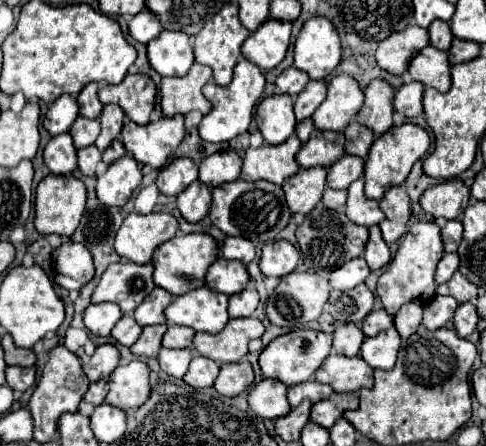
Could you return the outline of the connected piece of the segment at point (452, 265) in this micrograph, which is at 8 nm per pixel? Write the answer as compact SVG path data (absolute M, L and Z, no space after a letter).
M453 252L453 254L443 254L443 258L439 260L439 264L437 264L437 276L435 276L435 280L437 280L437 284L445 284L451 276L453 276L453 272L459 268L459 254L457 252Z

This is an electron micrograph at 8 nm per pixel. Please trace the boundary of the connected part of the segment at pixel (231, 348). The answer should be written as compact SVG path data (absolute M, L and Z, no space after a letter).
M235 318L225 324L225 328L219 334L205 334L197 332L193 338L193 346L199 352L199 356L205 356L209 360L227 364L227 362L239 362L247 354L249 340L261 338L265 332L261 320L257 318Z

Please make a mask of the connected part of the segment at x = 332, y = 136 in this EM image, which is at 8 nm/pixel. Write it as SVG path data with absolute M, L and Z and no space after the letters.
M315 130L309 142L305 142L297 152L297 162L301 168L313 168L313 166L329 168L345 154L343 144L345 144L343 132Z

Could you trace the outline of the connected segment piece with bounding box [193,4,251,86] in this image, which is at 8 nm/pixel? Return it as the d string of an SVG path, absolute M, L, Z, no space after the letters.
M225 4L203 28L201 32L193 38L193 46L195 46L195 60L209 66L213 70L213 80L219 86L227 86L231 82L231 74L233 68L241 56L241 44L245 42L245 38L249 38L249 30L239 22L237 16L239 8L235 4Z

